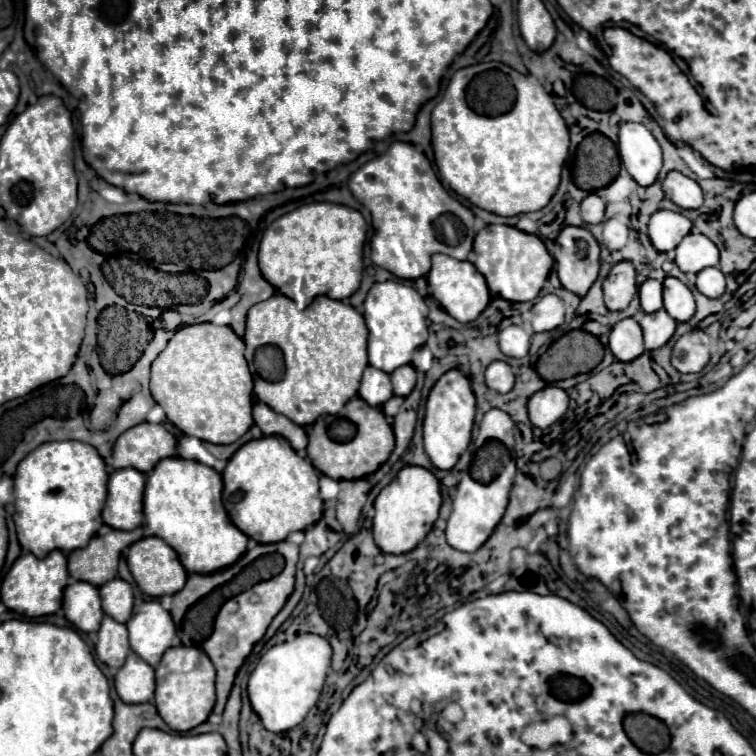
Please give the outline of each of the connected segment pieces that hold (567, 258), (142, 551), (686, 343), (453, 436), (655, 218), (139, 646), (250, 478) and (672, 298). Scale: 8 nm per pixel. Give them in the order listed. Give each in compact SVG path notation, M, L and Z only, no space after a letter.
M568 225L556 237L556 271L564 289L586 295L600 271L600 245L586 227Z
M144 537L130 545L128 567L142 593L150 597L174 595L188 579L176 551L160 541L160 537Z
M694 329L682 335L672 349L672 365L680 373L700 373L710 361L710 337Z
M458 369L446 371L432 387L426 399L426 415L424 415L424 449L438 469L452 469L458 457L466 451L472 437L474 415L476 415L476 397L472 393L470 379Z
M660 209L650 217L648 237L660 251L672 251L692 231L692 221L678 211Z
M158 601L136 605L126 627L130 631L132 651L140 653L140 657L144 657L152 667L158 665L162 653L172 647L176 637L172 617Z
M272 435L244 443L230 457L222 477L224 507L232 523L258 543L284 541L292 531L302 531L322 517L322 499L318 493L320 473L282 437Z
M676 277L664 279L664 309L680 323L688 321L694 315L696 303L692 291Z

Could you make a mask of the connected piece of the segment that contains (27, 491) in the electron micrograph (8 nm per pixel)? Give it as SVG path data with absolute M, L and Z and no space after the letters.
M54 441L54 443L42 443L32 453L20 461L16 475L14 475L14 523L18 541L24 551L44 557L52 549L60 551L72 551L88 545L88 541L96 535L96 531L102 527L102 507L106 497L106 483L108 483L108 471L106 463L96 451L96 447L82 443L82 441Z

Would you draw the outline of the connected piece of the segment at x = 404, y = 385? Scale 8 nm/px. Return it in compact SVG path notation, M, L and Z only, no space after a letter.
M402 365L390 377L392 377L394 395L400 395L400 397L408 397L408 393L416 385L416 370L412 365Z

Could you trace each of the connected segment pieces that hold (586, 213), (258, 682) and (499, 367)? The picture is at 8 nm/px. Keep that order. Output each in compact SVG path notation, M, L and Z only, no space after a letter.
M588 193L580 203L580 213L586 223L604 221L604 201L596 193Z
M302 633L294 641L274 645L260 657L248 681L248 697L262 725L268 731L282 733L302 723L310 707L320 697L320 691L324 687L330 669L330 657L332 657L330 643L314 633Z
M492 361L486 369L486 385L492 391L508 393L514 387L514 373L512 367L504 361Z

